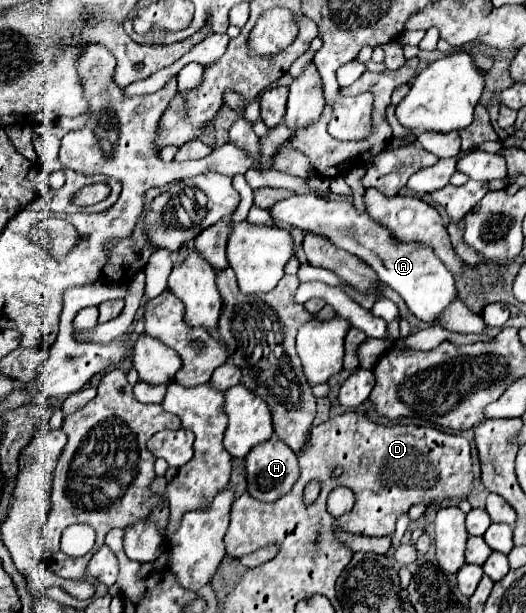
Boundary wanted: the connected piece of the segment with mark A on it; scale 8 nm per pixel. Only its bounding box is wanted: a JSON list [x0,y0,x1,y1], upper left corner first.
[270,194,456,324]

